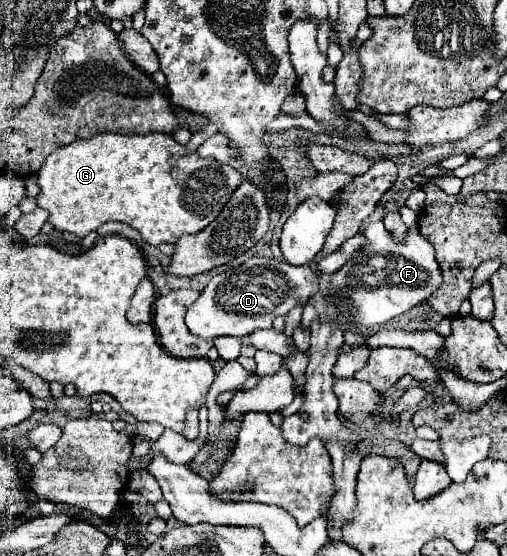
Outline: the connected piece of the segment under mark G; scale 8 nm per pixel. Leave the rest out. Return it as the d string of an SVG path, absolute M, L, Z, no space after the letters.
M100 133L100 135L94 135L92 139L78 139L78 141L70 143L70 145L66 145L66 147L60 147L60 149L52 151L50 157L46 157L44 165L42 165L40 171L38 171L38 185L40 185L42 191L40 191L40 195L36 197L36 201L38 201L38 205L40 205L42 209L38 207L34 213L22 215L20 221L16 223L16 231L28 241L28 239L32 239L34 235L40 233L40 227L42 227L42 225L46 223L46 219L48 219L48 221L54 225L54 229L58 229L58 231L68 231L68 233L74 233L74 235L78 235L78 237L86 237L88 233L96 231L102 223L120 221L120 223L126 223L126 225L134 227L136 231L140 231L142 239L144 239L148 245L158 247L160 243L176 243L182 235L198 233L198 231L202 231L208 223L212 223L212 221L218 217L218 213L222 211L222 207L226 205L226 201L230 199L230 195L232 195L232 193L236 191L236 187L240 185L240 181L242 181L242 175L240 175L234 167L230 167L230 165L226 165L226 163L218 163L216 159L210 159L210 157L202 159L198 153L186 153L184 147L182 147L180 143L174 141L172 135L164 135L164 133L150 133L150 135Z

